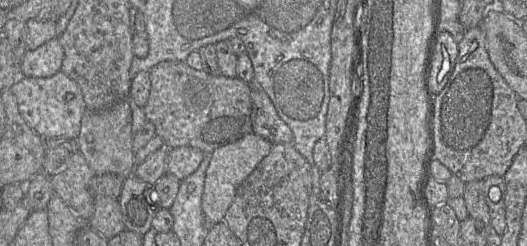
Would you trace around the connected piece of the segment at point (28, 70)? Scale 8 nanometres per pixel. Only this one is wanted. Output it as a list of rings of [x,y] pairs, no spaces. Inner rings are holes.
[[[55,37],[35,50],[27,50],[22,59],[24,77],[51,77],[61,71],[64,50]]]

